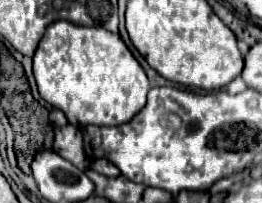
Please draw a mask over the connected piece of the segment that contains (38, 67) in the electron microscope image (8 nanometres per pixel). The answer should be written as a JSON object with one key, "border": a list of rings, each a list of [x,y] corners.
{"border":[[[70,21],[48,25],[34,53],[34,79],[44,101],[62,109],[74,125],[122,125],[144,105],[148,77],[120,35],[102,27],[80,27]]]}

